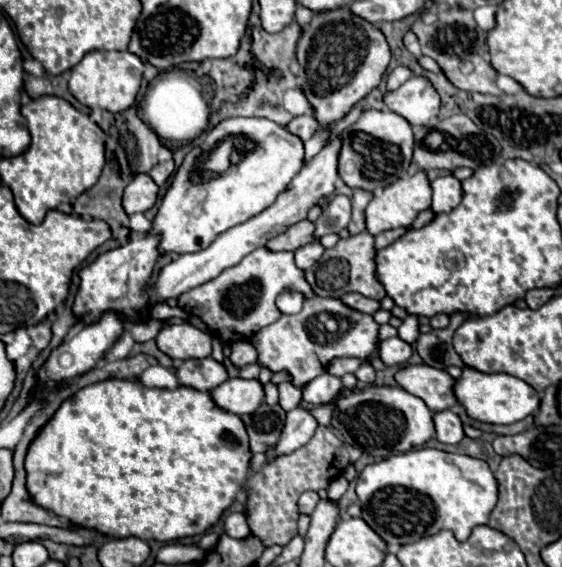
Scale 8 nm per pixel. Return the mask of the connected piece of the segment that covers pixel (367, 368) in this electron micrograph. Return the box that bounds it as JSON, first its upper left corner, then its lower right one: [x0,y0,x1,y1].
[356,361,376,385]

